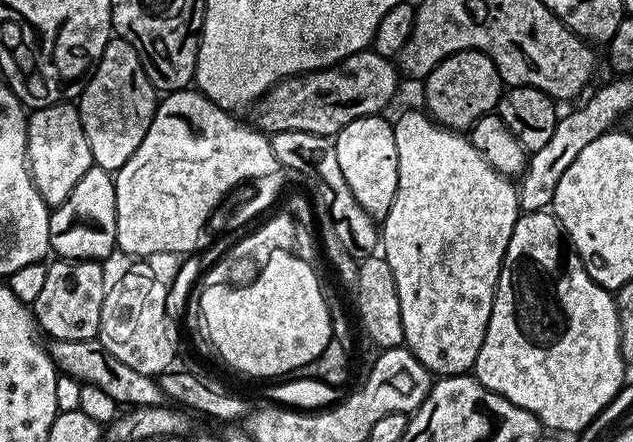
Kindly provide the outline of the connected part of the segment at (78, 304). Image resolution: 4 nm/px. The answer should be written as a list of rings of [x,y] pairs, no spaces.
[[[56,259],[53,262],[46,271],[46,284],[30,307],[36,315],[37,326],[53,341],[90,341],[99,338],[102,303],[108,293],[108,285],[104,281],[105,266],[98,261]]]

